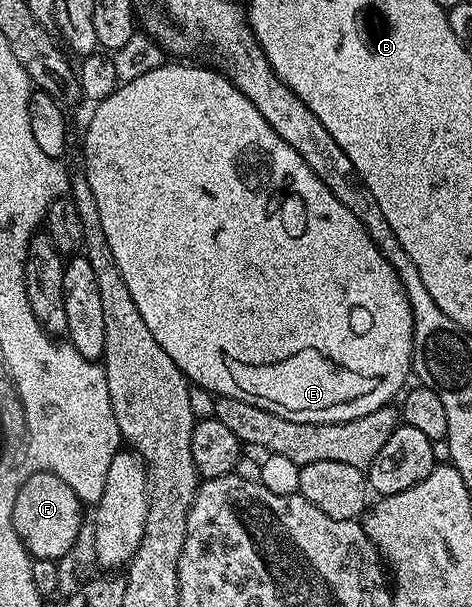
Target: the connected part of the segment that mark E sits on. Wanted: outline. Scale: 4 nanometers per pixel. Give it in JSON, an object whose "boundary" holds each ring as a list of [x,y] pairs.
{"boundary":[[[164,62],[159,68],[150,70],[140,78],[133,81],[121,83],[104,100],[95,105],[92,117],[88,120],[88,129],[84,132],[84,168],[82,174],[88,180],[90,190],[94,190],[94,202],[98,202],[98,214],[102,222],[102,230],[106,230],[106,242],[110,242],[110,251],[114,253],[114,262],[118,262],[118,270],[122,274],[122,282],[130,289],[130,295],[134,298],[134,306],[138,306],[138,314],[142,314],[142,319],[146,321],[146,326],[150,334],[154,334],[154,342],[174,358],[174,362],[183,370],[184,375],[197,388],[205,388],[207,392],[216,396],[229,396],[230,398],[242,398],[250,406],[258,406],[262,410],[270,410],[270,414],[278,414],[278,418],[286,418],[290,422],[318,422],[319,424],[329,424],[330,422],[346,422],[354,418],[362,418],[362,414],[370,414],[370,410],[378,410],[384,404],[392,404],[401,395],[402,389],[409,383],[410,373],[412,372],[412,339],[414,338],[414,318],[410,310],[410,302],[406,298],[406,290],[390,262],[378,250],[378,246],[370,238],[366,226],[334,198],[334,194],[325,184],[320,181],[318,174],[306,166],[302,154],[294,150],[281,136],[279,136],[258,114],[254,102],[246,98],[246,94],[238,91],[233,84],[228,81],[228,77],[223,72],[211,67],[195,68],[192,62]]]}

